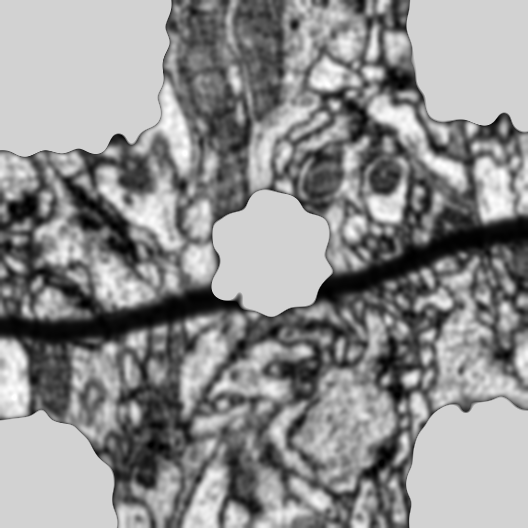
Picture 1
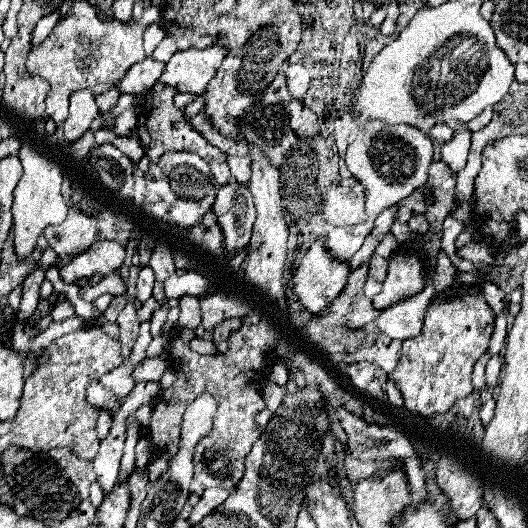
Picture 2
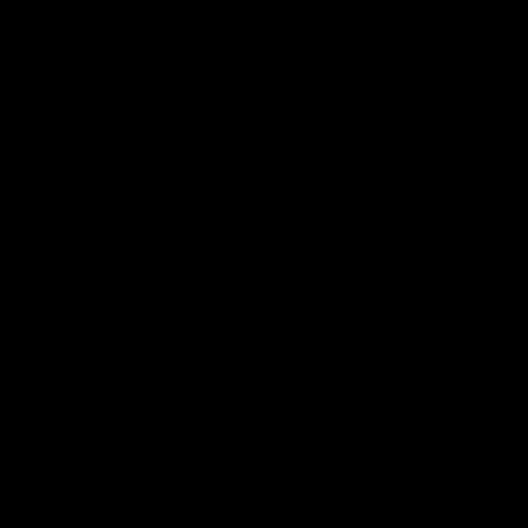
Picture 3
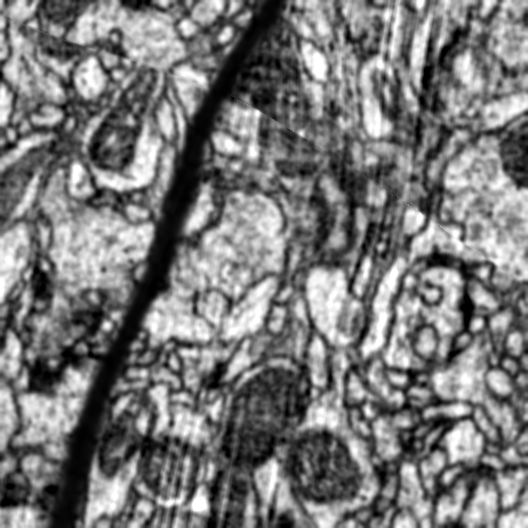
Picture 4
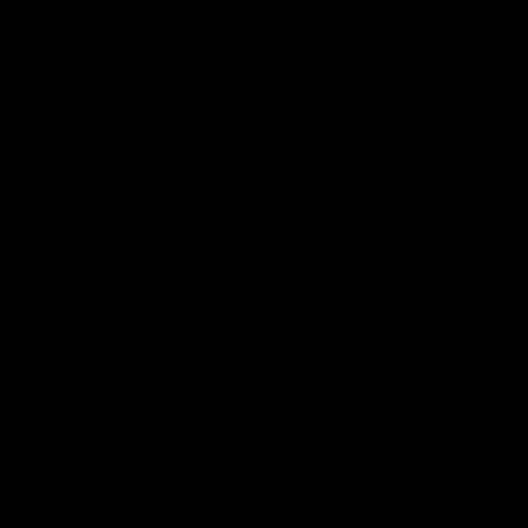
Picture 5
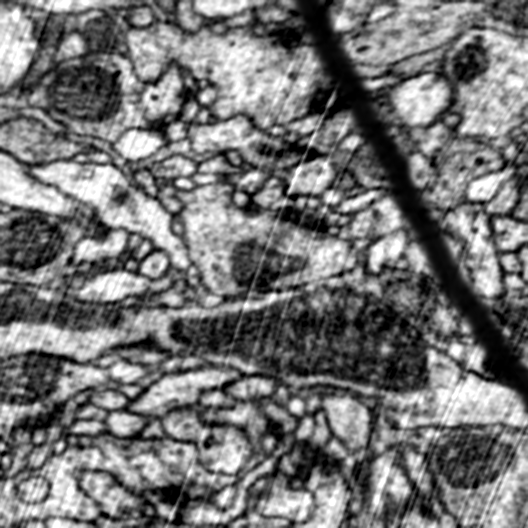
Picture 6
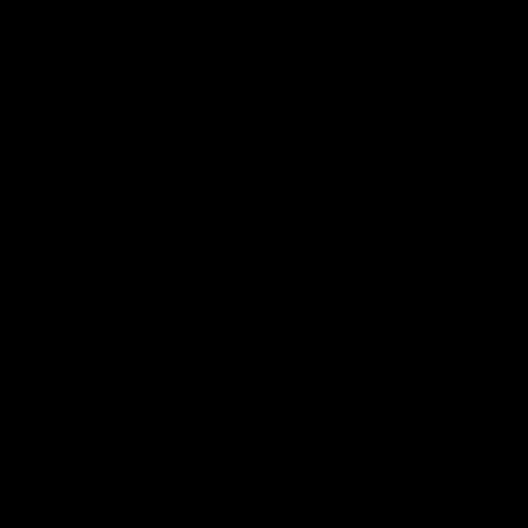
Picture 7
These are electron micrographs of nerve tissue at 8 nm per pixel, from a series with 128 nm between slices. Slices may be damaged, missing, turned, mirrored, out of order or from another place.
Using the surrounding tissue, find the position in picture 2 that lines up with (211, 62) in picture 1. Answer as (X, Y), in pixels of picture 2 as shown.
(314, 68)

